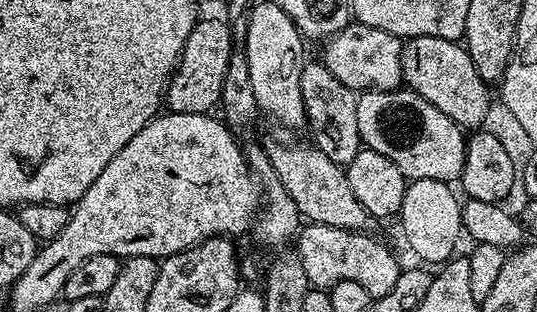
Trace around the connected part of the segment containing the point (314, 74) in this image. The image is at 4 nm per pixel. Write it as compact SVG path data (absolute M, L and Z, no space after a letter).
M313 59L306 60L303 67L301 90L305 100L307 129L313 132L312 144L319 151L323 151L323 155L327 155L331 163L342 167L349 165L363 147L359 135L358 94L351 87L339 83L339 79L335 79L335 75L327 71L324 63Z

